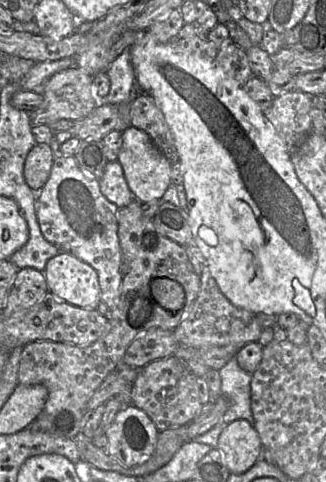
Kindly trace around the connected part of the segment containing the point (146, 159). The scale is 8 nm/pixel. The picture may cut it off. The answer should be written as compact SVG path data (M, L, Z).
M132 125L122 132L122 144L117 160L123 168L125 179L134 198L140 202L160 199L171 183L171 164L168 159L155 146L146 132Z

